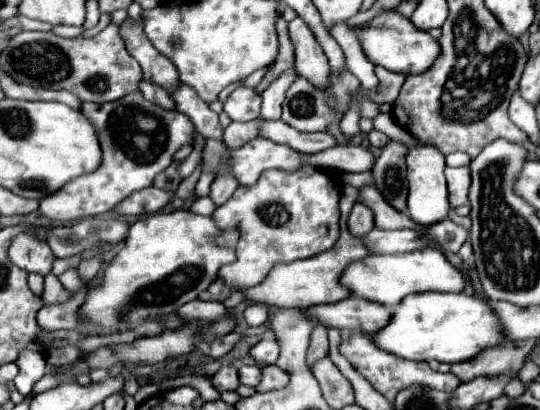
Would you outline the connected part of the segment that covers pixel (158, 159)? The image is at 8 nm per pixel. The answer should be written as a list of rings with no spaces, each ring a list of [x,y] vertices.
[[[133,92],[121,100],[105,104],[85,102],[81,106],[81,112],[89,120],[93,120],[93,126],[97,128],[103,162],[95,172],[71,180],[69,184],[65,184],[65,188],[41,200],[39,210],[55,222],[69,222],[109,212],[129,194],[153,186],[155,176],[173,162],[173,154],[183,144],[193,142],[195,134],[195,126],[189,116],[157,108],[155,104],[149,104],[149,100],[141,96],[141,92]]]

